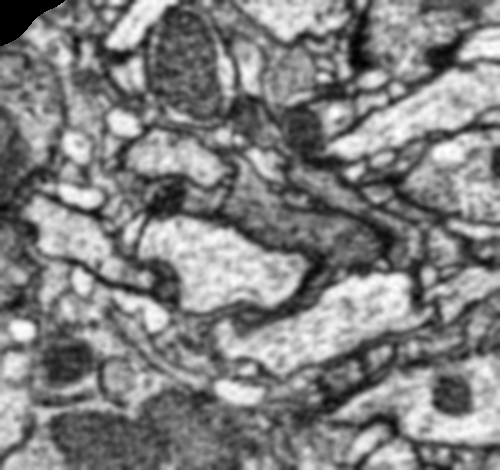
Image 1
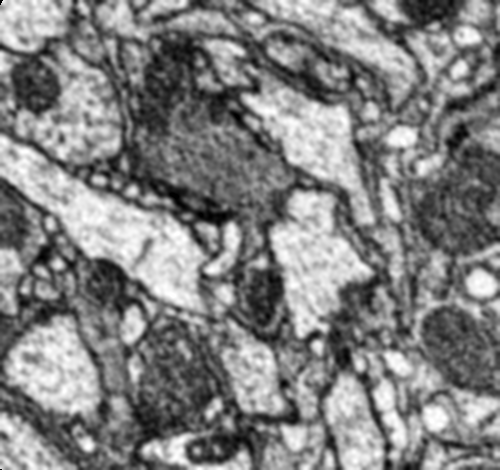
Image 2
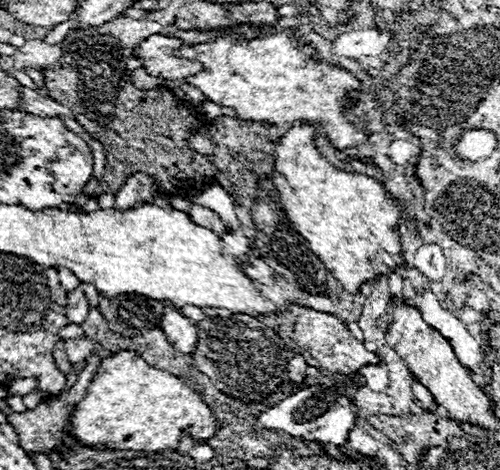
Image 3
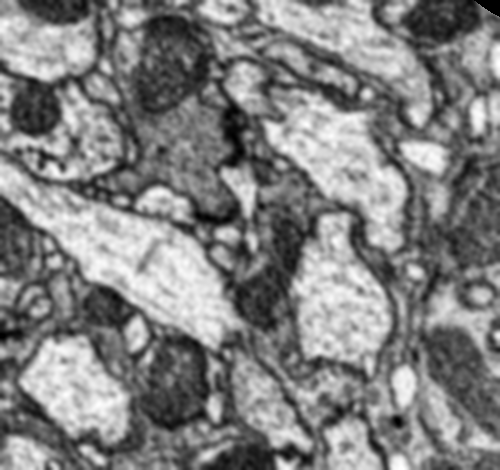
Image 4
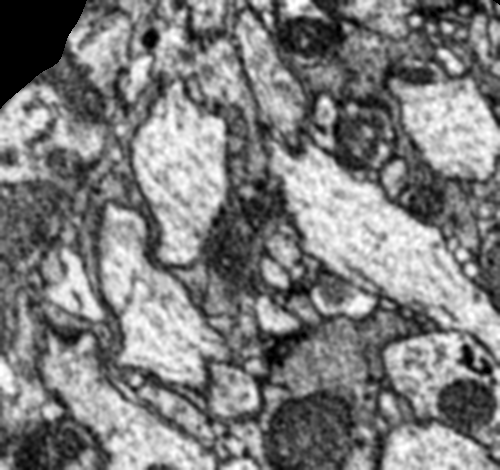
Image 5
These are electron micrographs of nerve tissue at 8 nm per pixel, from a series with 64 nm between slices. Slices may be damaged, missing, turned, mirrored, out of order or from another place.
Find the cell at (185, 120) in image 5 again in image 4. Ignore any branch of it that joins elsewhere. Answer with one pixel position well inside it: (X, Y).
(342, 313)

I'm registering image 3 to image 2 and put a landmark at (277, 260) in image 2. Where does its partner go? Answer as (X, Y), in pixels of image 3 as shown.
(283, 223)

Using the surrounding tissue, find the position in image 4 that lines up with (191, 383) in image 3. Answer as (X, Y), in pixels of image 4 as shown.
(116, 391)

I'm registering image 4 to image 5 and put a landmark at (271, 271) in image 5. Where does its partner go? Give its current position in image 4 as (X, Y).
(248, 227)

